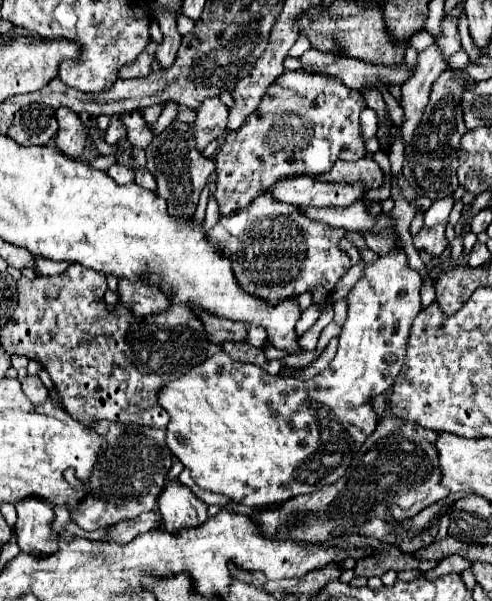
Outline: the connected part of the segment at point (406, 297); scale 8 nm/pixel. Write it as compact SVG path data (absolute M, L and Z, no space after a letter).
M403 243L387 257L365 265L357 285L349 291L349 315L339 335L339 349L327 369L309 381L293 377L269 375L259 365L239 363L227 353L217 353L183 377L169 381L159 391L161 407L171 415L167 425L167 447L179 461L191 469L193 481L213 493L221 493L239 505L263 507L281 503L295 495L323 489L347 471L353 453L363 445L377 425L373 397L391 389L397 373L403 367L407 333L421 311L421 275L409 267Z

